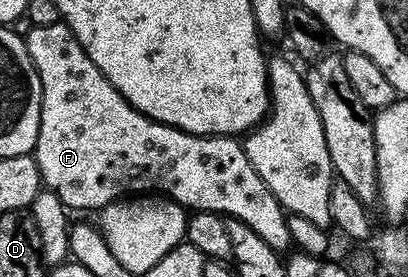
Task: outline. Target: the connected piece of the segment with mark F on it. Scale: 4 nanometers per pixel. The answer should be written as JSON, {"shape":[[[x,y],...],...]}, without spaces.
{"shape":[[[61,20],[48,27],[30,25],[24,33],[26,50],[40,75],[42,106],[40,107],[40,131],[32,154],[42,176],[43,186],[51,189],[67,207],[67,210],[94,209],[101,211],[106,205],[125,198],[127,195],[161,195],[169,197],[187,211],[199,213],[212,211],[227,219],[248,223],[268,247],[280,255],[291,252],[290,225],[288,214],[281,203],[268,191],[268,183],[260,179],[256,167],[248,159],[241,140],[233,136],[201,137],[195,133],[185,133],[171,125],[165,125],[144,116],[132,107],[104,79],[100,67],[88,59],[84,47],[72,35],[72,31]]]}

